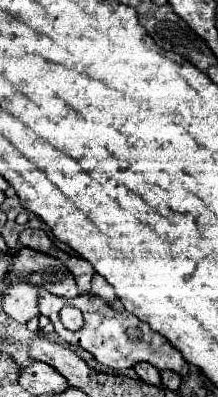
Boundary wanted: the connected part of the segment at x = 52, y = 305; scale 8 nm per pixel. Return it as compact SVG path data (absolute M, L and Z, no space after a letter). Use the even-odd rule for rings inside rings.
M41 287L37 291L39 291L39 311L41 311L41 315L45 315L45 317L51 319L51 323L55 325L55 333L59 335L59 339L65 341L65 343L69 343L69 345L77 345L77 347L89 351L99 365L109 367L113 371L121 371L121 369L133 367L137 361L147 361L147 363L151 363L157 369L171 369L171 371L175 371L179 375L187 375L189 373L189 365L183 359L183 355L163 335L155 333L147 323L139 321L135 315L131 315L127 311L119 313L111 305L107 305L101 297L91 295L91 293L77 295L75 299L63 299L63 297L55 297L55 295L47 293ZM65 305L73 305L73 307L79 307L83 311L85 325L79 331L69 331L59 321L59 311ZM129 327L139 327L143 331L143 339L141 341L131 341L127 337L127 333L125 333Z

